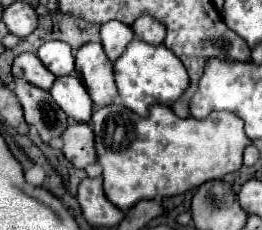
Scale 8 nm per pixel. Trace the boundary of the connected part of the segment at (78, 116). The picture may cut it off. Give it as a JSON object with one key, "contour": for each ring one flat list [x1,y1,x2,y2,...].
{"contour":[[75,74,61,76,55,80,53,88,49,90,53,100,65,110,69,118,75,122,89,122,93,114,93,102]]}

